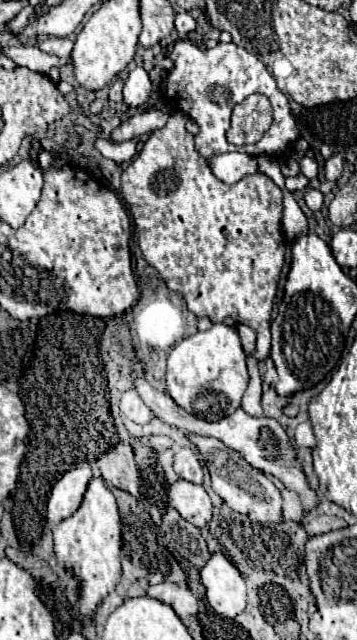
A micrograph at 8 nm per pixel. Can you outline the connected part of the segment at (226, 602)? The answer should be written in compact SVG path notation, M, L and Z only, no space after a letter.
M214 552L200 570L200 576L206 586L206 598L216 614L234 618L246 608L244 578L226 554Z

